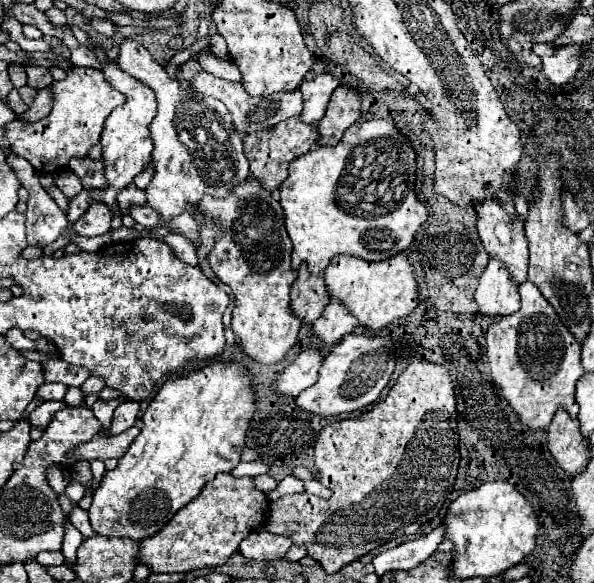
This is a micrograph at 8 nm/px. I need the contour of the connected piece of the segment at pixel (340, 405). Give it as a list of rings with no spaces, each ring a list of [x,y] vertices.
[[[363,333],[345,335],[345,339],[331,349],[331,353],[323,359],[319,367],[319,379],[309,389],[301,391],[295,399],[295,405],[307,413],[329,417],[329,415],[345,415],[373,405],[383,387],[389,383],[391,373],[395,369],[393,343],[383,337],[369,337]]]

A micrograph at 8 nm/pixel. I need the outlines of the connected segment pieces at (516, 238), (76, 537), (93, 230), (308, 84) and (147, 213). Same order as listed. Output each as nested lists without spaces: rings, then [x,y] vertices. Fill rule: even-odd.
[[[485,199],[477,211],[477,231],[479,231],[479,237],[483,241],[483,247],[489,255],[489,259],[499,259],[507,267],[507,271],[509,271],[511,279],[515,279],[515,283],[519,283],[519,285],[525,283],[529,251],[527,251],[527,237],[523,231],[523,223],[519,219],[509,217],[495,199]]]
[[[65,519],[65,537],[63,537],[63,549],[61,549],[61,553],[65,555],[67,565],[73,565],[75,551],[77,551],[77,547],[79,547],[81,541],[83,541],[83,535],[77,531],[77,527],[69,519]]]
[[[93,203],[85,215],[73,223],[73,229],[85,237],[107,233],[111,229],[111,209],[103,203]]]
[[[329,73],[317,75],[313,79],[307,79],[301,83],[301,93],[303,93],[303,111],[299,115],[299,119],[303,119],[303,123],[311,123],[315,125],[325,109],[327,109],[327,101],[331,97],[331,93],[335,91],[335,77]]]
[[[131,205],[129,207],[129,215],[139,223],[139,225],[143,225],[143,227],[153,227],[153,225],[157,225],[159,223],[159,215],[157,215],[157,211],[155,209],[151,209],[151,207],[135,207],[135,205]]]

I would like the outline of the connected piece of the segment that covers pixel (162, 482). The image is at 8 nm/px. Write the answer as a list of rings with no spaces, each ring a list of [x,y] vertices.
[[[215,361],[187,377],[169,379],[157,391],[145,415],[141,417],[141,433],[119,459],[119,465],[103,475],[99,487],[93,493],[93,503],[89,507],[89,521],[93,531],[105,537],[129,537],[137,541],[161,531],[161,527],[181,507],[191,503],[201,493],[207,481],[213,481],[221,471],[231,471],[239,463],[253,411],[255,395],[251,391],[251,381],[235,363],[225,365]]]

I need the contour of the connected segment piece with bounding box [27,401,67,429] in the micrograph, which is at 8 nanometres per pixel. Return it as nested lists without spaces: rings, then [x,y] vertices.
[[[43,401],[39,407],[35,407],[35,409],[29,413],[27,423],[31,425],[31,429],[35,429],[35,427],[47,429],[47,425],[49,425],[51,419],[53,419],[53,415],[55,415],[59,409],[63,409],[63,407],[67,407],[65,401]]]

